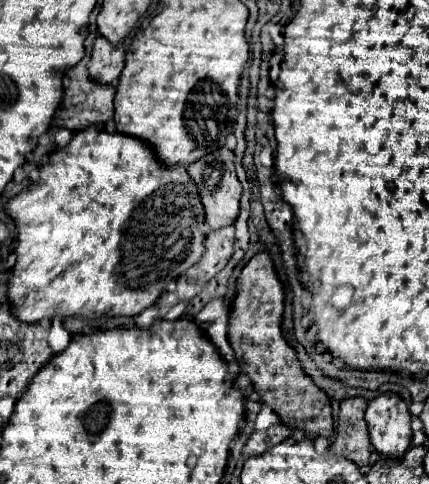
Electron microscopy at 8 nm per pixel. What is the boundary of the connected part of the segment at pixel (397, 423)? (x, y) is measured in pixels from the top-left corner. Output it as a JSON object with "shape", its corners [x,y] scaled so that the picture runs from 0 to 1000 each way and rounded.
{"shape":[[[895,810],[862,826],[853,872],[872,930],[900,942],[937,942],[960,913],[956,860],[946,831],[918,810]]]}

